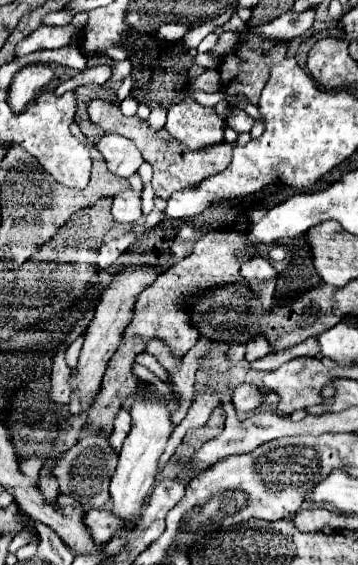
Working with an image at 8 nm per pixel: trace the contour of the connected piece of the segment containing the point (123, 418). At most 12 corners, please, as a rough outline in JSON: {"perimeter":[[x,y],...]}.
{"perimeter":[[127,409],[115,419],[115,433],[109,437],[115,449],[123,447],[131,431],[131,415]]}

